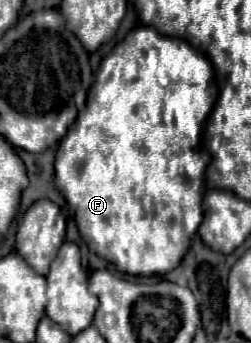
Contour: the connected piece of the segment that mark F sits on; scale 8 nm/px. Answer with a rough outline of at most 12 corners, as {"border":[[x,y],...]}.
{"border":[[135,28],[59,142],[57,190],[119,272],[203,220],[211,62]]}

